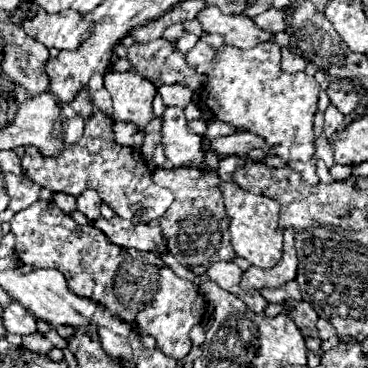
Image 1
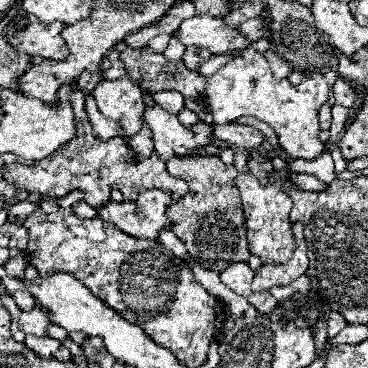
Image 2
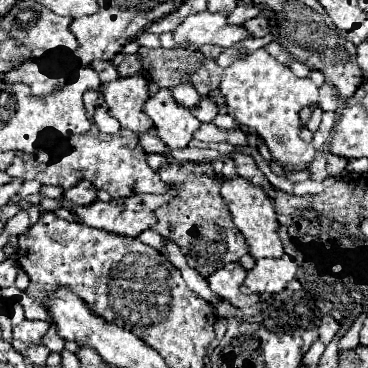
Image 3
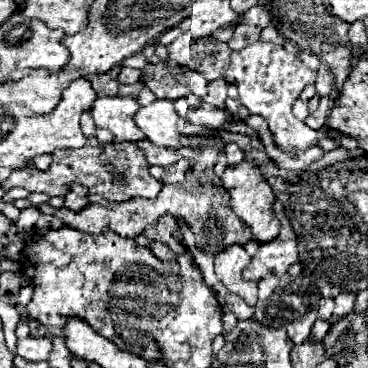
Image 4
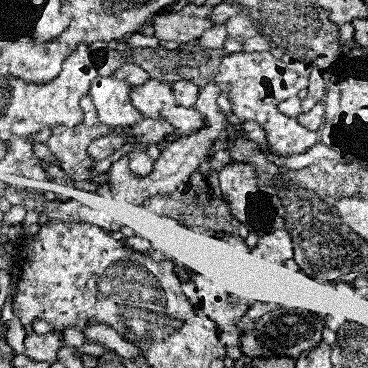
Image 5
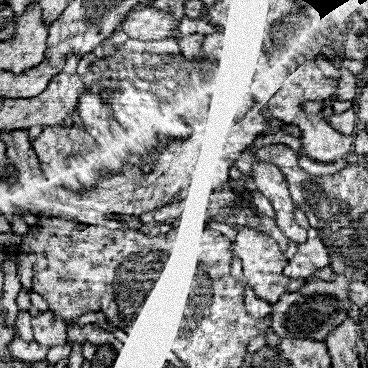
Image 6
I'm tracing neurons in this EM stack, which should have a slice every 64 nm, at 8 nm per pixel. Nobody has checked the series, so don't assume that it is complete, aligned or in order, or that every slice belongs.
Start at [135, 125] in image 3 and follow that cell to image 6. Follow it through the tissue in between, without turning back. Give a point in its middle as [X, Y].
[101, 125]

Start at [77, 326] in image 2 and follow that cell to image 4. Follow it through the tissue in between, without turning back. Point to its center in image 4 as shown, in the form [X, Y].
[83, 341]

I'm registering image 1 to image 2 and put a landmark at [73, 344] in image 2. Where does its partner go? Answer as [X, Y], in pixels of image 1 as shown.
[68, 343]

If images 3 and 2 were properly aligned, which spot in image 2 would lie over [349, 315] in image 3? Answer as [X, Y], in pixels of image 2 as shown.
[359, 309]

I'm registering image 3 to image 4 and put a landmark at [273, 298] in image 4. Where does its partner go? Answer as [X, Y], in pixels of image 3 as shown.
[273, 308]

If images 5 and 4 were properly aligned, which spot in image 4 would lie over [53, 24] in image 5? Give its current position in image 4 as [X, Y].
[50, 58]

